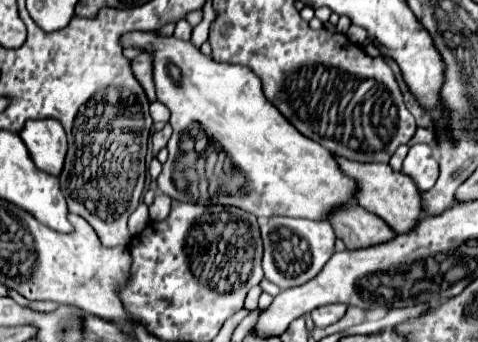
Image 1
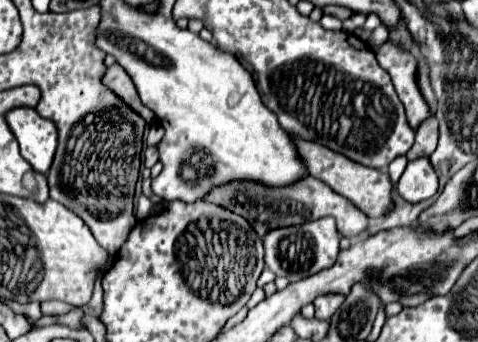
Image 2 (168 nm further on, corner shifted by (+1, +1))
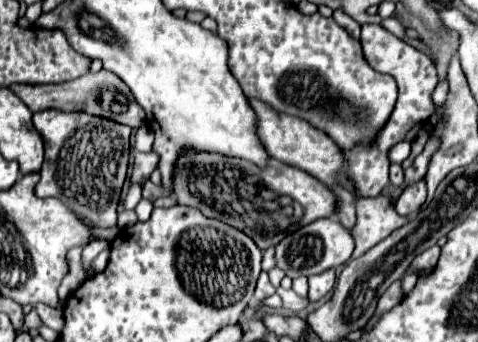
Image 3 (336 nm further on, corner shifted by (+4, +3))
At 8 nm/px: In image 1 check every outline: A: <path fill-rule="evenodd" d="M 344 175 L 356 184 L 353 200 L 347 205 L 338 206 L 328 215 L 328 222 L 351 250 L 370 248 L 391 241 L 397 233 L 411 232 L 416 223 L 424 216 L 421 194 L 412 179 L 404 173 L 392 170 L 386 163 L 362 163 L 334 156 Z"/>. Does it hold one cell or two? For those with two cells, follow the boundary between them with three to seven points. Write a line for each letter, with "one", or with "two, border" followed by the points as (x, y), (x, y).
A: two, border (352, 201), (369, 212), (377, 214), (395, 233)

